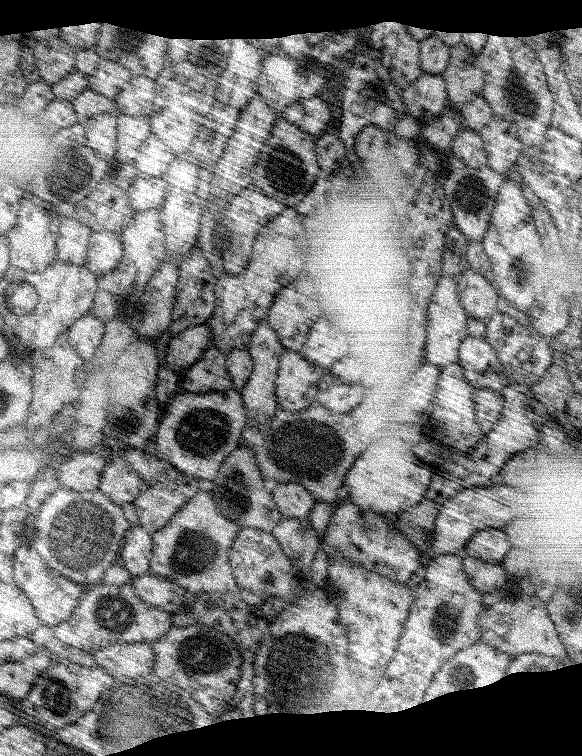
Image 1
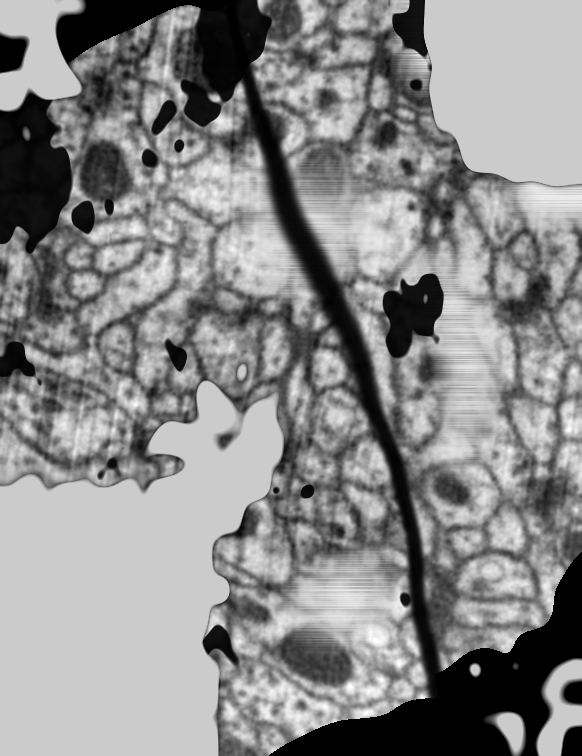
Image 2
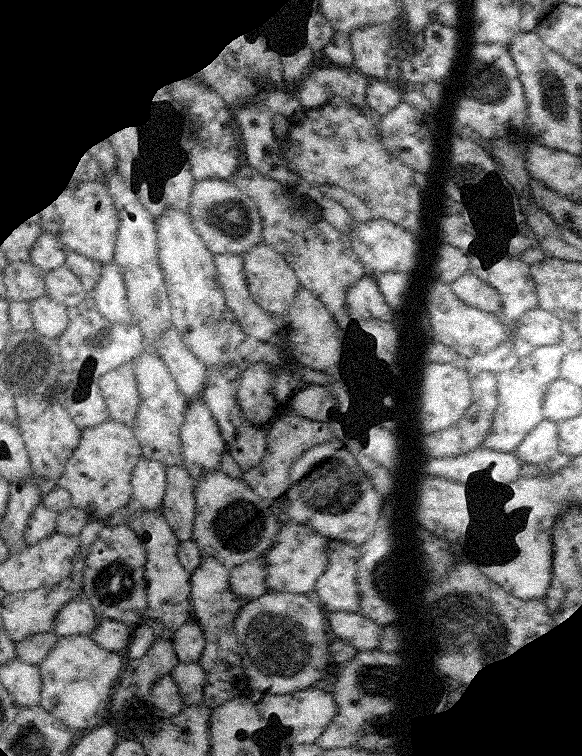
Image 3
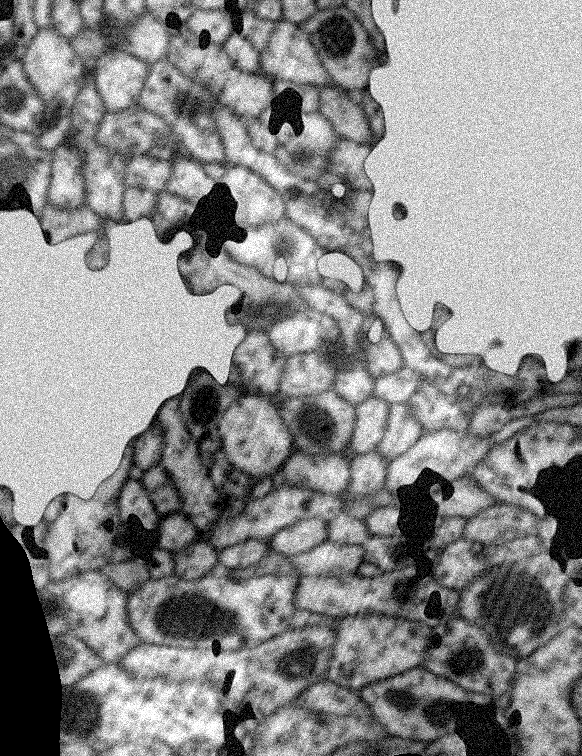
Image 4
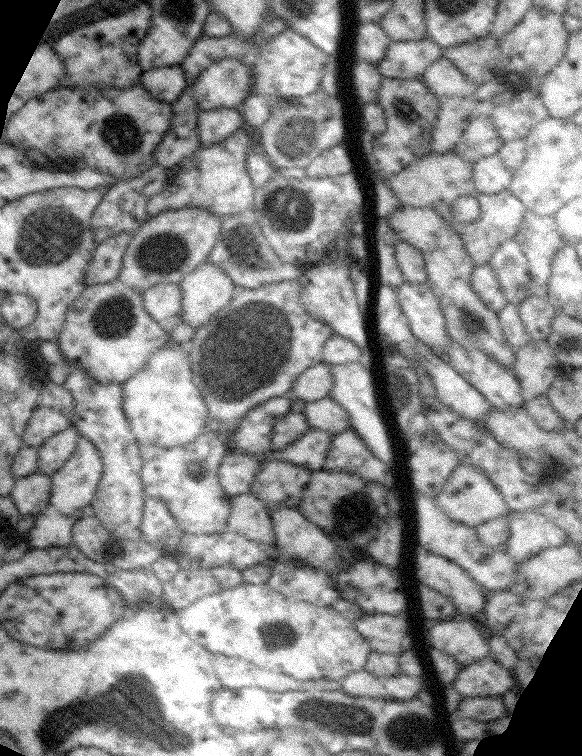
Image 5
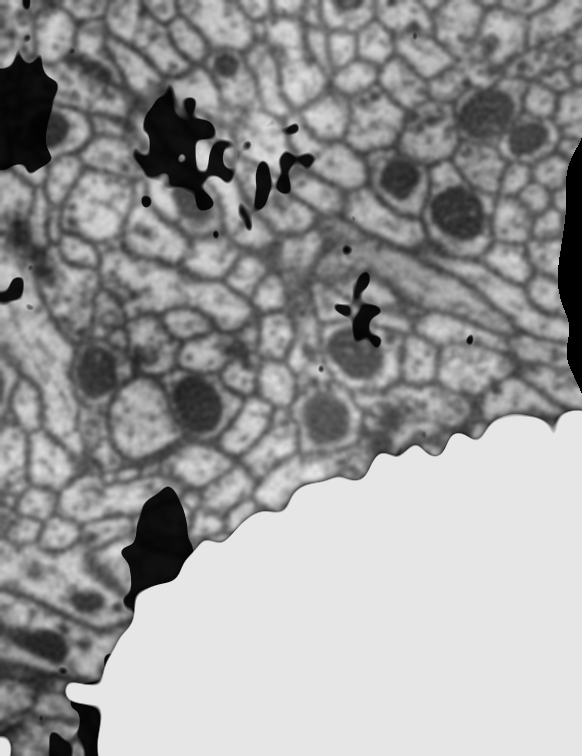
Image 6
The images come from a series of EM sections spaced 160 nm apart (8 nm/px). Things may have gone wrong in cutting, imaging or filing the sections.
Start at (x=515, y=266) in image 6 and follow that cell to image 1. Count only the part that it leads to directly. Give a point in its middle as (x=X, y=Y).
(x=148, y=195)

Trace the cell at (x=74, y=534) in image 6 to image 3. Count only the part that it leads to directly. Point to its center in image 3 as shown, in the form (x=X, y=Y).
(x=580, y=367)

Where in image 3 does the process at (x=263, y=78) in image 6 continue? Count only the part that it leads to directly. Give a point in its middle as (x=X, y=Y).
(x=178, y=507)

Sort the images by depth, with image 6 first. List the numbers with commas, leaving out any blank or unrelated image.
6, 4, 3, 1, 2, 5

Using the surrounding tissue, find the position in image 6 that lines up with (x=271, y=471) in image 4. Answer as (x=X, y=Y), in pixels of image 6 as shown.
(x=146, y=446)

